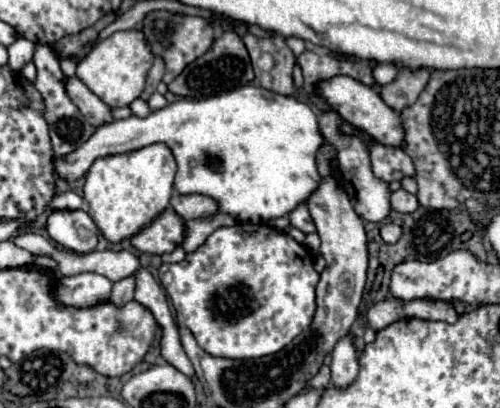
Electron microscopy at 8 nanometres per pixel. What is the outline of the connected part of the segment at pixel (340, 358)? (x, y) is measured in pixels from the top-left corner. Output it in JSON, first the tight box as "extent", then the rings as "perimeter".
{"extent":[332,333,358,387],"perimeter":[[[348,333],[346,337],[342,337],[334,351],[332,351],[332,385],[336,387],[346,387],[348,383],[352,383],[358,375],[358,359],[356,359],[356,351],[354,351],[354,335]]]}

